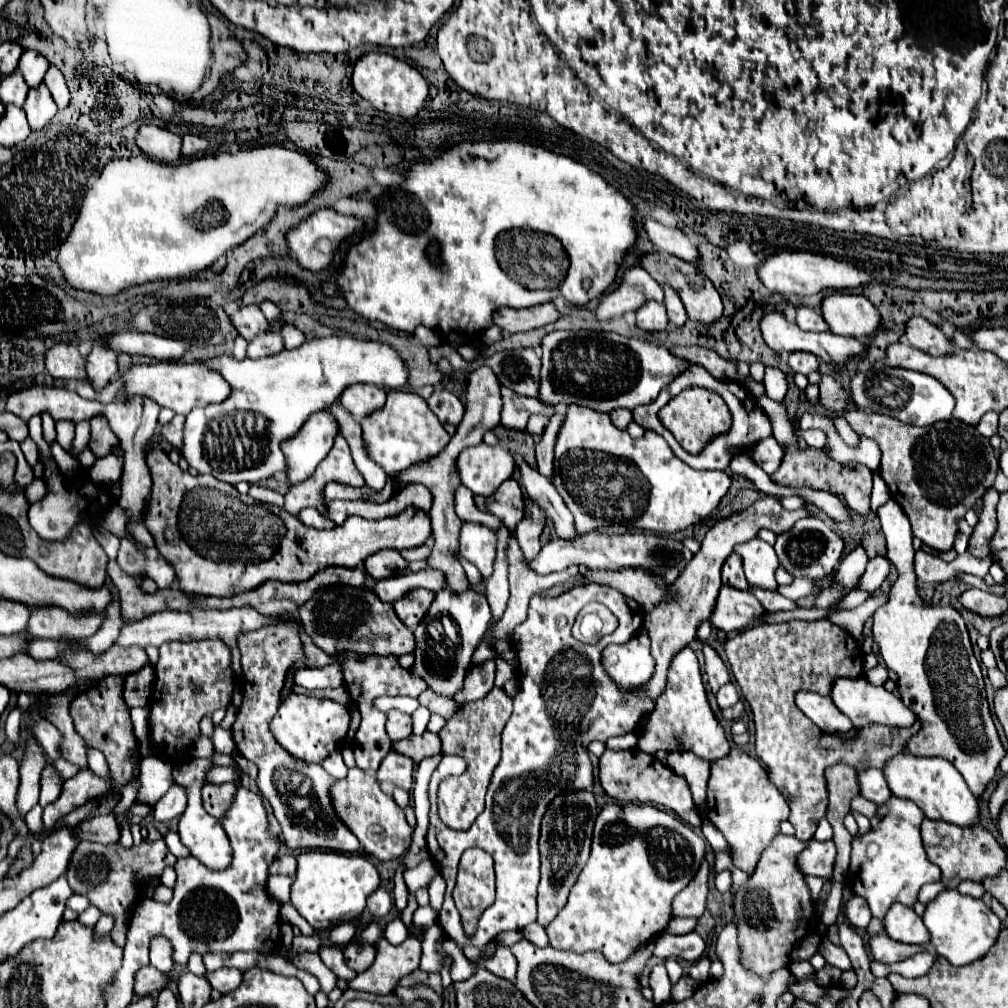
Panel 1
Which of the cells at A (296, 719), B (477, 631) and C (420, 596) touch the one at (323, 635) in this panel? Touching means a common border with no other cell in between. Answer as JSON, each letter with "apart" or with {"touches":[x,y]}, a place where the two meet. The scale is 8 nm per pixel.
{"A":"apart","B":{"touches":[414,641]},"C":{"touches":[399,618]}}

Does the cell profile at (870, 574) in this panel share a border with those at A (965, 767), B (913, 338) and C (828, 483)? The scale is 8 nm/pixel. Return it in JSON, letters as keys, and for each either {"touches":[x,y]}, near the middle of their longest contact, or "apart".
{"A":{"touches":[890,560]},"B":"apart","C":"apart"}

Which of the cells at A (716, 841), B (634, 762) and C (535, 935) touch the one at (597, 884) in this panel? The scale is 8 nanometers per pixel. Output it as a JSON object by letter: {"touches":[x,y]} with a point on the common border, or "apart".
{"A":{"touches":[702,837]},"B":{"touches":[663,808]},"C":{"touches":[547,936]}}

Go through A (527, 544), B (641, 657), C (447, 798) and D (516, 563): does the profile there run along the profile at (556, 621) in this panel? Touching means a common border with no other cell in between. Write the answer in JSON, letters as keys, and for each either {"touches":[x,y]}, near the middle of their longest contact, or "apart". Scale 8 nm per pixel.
{"A":"apart","B":{"touches":[605,669]},"C":{"touches":[463,771]},"D":{"touches":[526,613]}}

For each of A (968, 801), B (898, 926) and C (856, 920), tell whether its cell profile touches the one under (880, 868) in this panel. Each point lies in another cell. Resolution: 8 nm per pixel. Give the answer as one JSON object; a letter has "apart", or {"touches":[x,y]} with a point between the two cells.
{"A":{"touches":[913,802]},"B":{"touches":[895,903]},"C":{"touches":[868,906]}}

